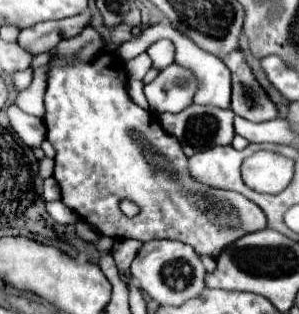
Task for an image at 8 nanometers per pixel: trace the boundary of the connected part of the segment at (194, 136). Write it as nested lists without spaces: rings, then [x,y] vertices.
[[[192,104],[180,114],[166,112],[158,120],[168,134],[178,138],[186,156],[218,144],[230,144],[234,138],[234,112],[224,108]]]

